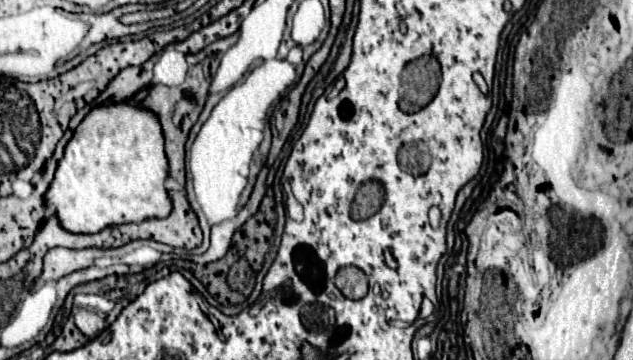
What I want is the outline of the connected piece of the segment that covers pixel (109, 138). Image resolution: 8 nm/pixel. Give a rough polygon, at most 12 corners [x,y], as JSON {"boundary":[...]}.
{"boundary":[[94,107],[44,195],[64,231],[172,209],[156,115]]}

